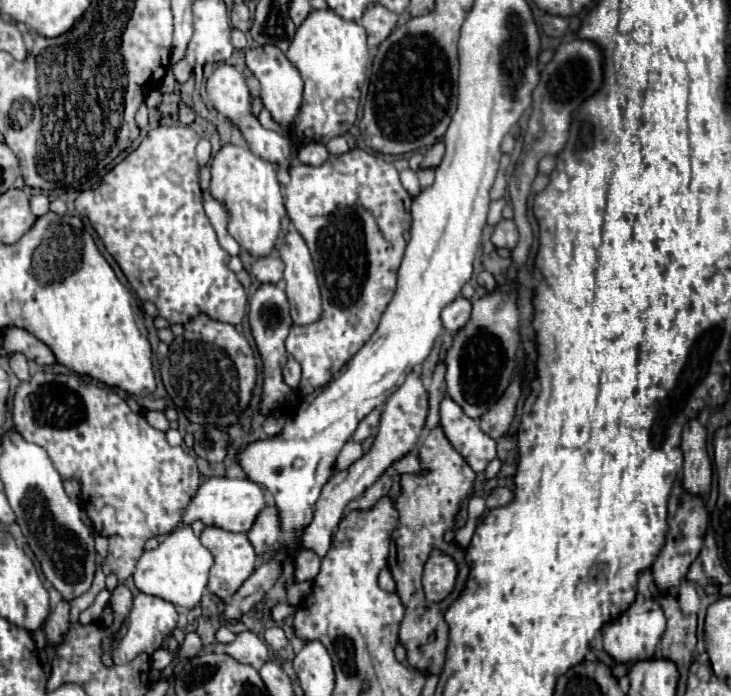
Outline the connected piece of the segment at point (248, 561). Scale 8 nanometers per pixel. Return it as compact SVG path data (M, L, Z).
M204 527L200 541L204 547L210 549L210 553L216 557L214 567L210 569L210 581L208 581L208 589L218 595L222 601L226 601L228 597L232 597L238 587L254 573L256 569L256 553L252 543L248 541L246 533L230 533L218 527Z

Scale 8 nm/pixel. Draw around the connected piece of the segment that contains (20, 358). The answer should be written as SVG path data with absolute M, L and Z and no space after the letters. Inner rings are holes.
M12 355L12 357L10 357L10 365L12 365L12 371L16 373L16 377L18 377L20 381L28 381L28 379L30 379L28 359L24 359L24 355Z

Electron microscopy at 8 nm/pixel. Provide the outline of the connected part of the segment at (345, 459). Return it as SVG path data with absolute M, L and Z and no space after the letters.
M348 441L344 447L342 447L342 451L340 451L340 455L338 455L338 469L346 469L346 467L350 467L356 459L360 459L364 455L364 451L362 451L362 445L360 443L356 443L356 441Z

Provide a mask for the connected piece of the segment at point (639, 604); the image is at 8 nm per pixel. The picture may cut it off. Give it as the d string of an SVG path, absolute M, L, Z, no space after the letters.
M638 593L634 603L622 615L618 615L610 623L604 623L604 627L600 629L600 635L604 641L604 649L618 663L634 663L640 659L652 659L654 657L664 629L666 629L666 619L664 619L660 603L654 597L644 597Z

